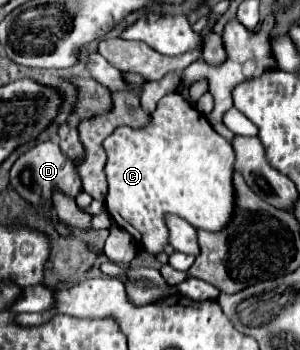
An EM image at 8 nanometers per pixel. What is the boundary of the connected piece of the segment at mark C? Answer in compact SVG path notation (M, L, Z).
M167 94L159 100L157 110L151 114L151 124L147 128L135 130L129 126L119 126L103 142L107 152L105 176L107 176L107 212L115 224L127 230L141 250L149 254L161 254L169 246L169 230L165 226L165 216L173 214L191 222L199 230L221 232L229 226L235 214L235 192L233 192L233 146L219 136L203 114L191 108L181 94Z

